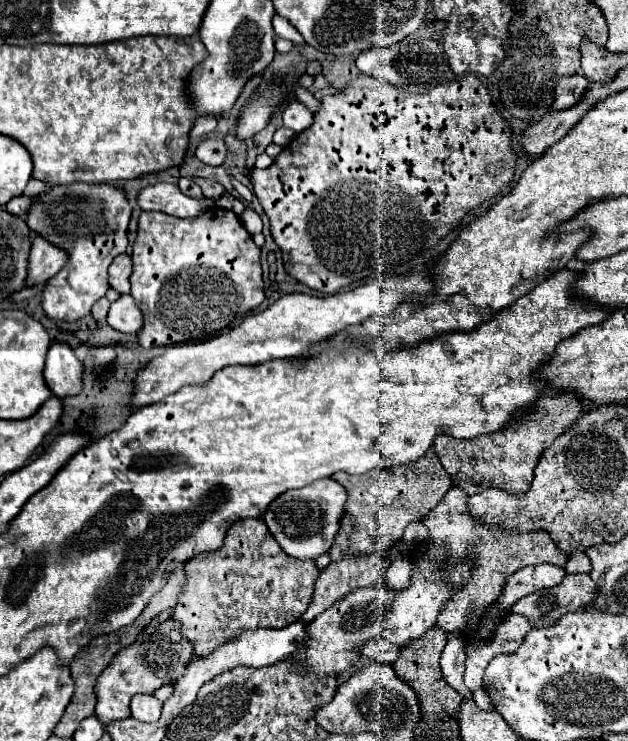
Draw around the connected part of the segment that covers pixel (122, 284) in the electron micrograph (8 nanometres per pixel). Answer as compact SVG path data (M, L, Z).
M121 253L113 259L109 267L109 285L119 293L129 293L129 275L131 275L131 257Z

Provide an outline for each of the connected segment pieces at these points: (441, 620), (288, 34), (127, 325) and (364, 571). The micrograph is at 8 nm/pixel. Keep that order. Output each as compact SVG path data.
M453 487L445 493L441 503L425 515L423 525L429 527L429 539L413 547L413 553L409 555L413 567L417 567L417 563L429 553L429 547L447 547L451 561L473 561L473 573L469 575L469 581L455 587L451 599L439 611L437 627L445 629L447 633L465 631L465 623L469 621L473 609L485 609L487 605L491 605L499 597L501 585L505 577L509 577L509 573L539 563L553 563L563 567L567 561L567 553L557 547L557 543L545 529L491 529L485 521L471 517L467 509L467 493L459 487Z
M275 15L275 17L273 17L273 29L275 29L275 35L279 35L279 37L283 37L283 39L289 39L289 41L293 41L295 45L305 45L303 37L297 33L297 29L295 29L285 17Z
M121 295L117 301L111 303L107 323L121 333L127 333L127 335L133 333L135 335L137 329L141 329L141 325L143 325L143 315L137 309L131 295Z
M367 553L367 555L351 555L351 557L343 557L341 561L333 561L329 563L317 583L315 583L315 593L313 593L313 599L311 599L311 605L309 609L301 615L301 623L309 623L313 621L317 615L321 615L325 609L329 609L333 603L337 603L339 599L343 599L349 591L355 591L355 589L361 589L361 587L373 587L373 585L379 585L381 581L385 581L385 575L387 575L387 569L391 565L391 559L385 559L381 553Z

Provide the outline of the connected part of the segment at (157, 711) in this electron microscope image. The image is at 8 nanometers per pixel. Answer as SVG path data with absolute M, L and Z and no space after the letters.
M135 695L131 699L131 717L141 723L153 723L161 717L163 703L157 701L153 695Z

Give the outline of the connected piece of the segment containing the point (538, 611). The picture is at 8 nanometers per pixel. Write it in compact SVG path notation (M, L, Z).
M565 575L559 585L519 599L511 611L525 615L533 629L543 629L555 625L567 611L585 607L595 599L597 585L589 575Z

